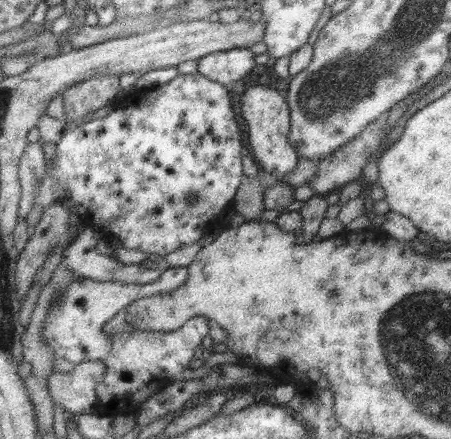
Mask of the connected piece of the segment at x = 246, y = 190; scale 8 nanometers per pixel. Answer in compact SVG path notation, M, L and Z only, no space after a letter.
M243 175L241 185L233 195L232 203L234 204L235 214L241 215L247 222L259 222L260 219L257 217L264 211L264 188L259 183L258 178L247 178Z

